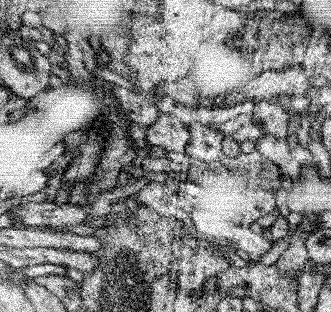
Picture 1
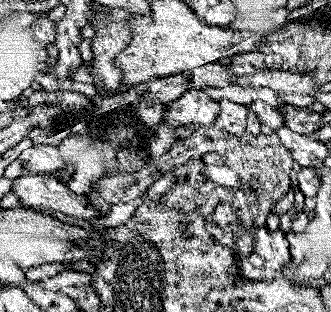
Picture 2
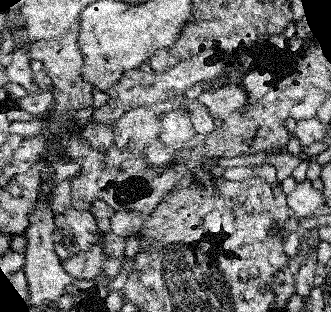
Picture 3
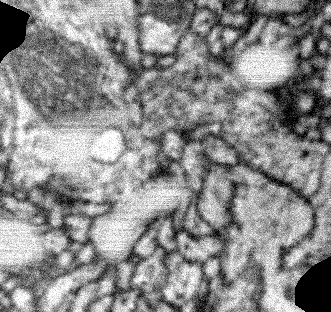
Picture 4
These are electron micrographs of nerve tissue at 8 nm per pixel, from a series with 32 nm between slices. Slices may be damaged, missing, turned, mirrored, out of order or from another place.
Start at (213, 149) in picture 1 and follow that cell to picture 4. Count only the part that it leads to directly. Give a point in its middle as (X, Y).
(192, 222)

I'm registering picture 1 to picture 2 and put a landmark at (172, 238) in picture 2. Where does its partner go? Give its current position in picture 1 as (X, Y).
(157, 239)

